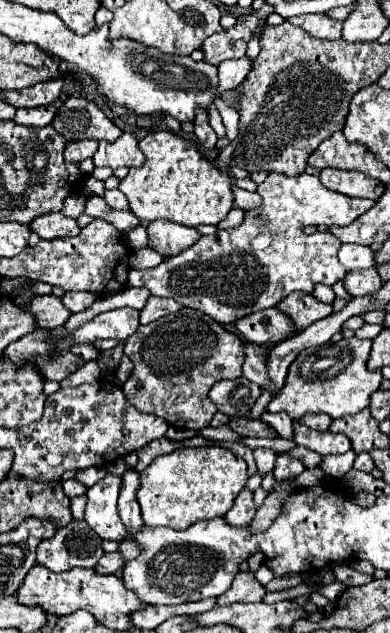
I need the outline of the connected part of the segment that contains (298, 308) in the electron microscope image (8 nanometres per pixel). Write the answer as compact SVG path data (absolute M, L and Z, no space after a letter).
M298 294L288 296L286 302L278 304L278 310L282 310L284 314L290 314L294 324L300 330L304 330L310 324L314 324L316 320L322 320L332 314L330 304L322 304L314 296L298 296Z

